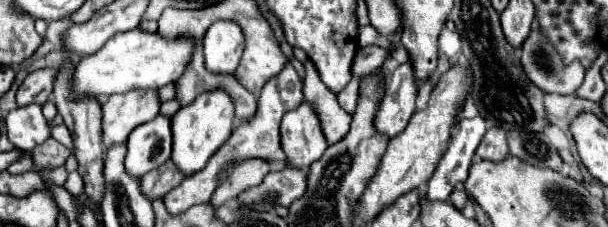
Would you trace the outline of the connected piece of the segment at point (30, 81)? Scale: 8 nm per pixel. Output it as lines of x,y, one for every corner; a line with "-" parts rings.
54,69
32,71
24,79
24,83
20,85
20,89
16,93
18,107
26,107
26,105
32,105
32,103
44,105
48,101
48,97
52,95
54,79
56,79
56,71

